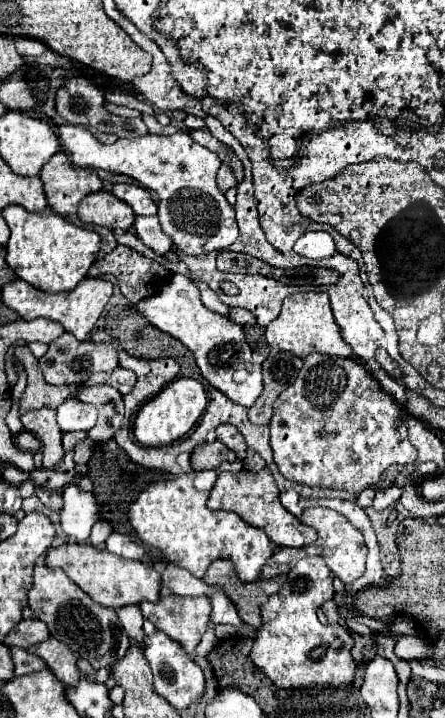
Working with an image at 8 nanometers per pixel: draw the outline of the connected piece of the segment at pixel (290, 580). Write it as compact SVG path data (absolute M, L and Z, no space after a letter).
M319 556L303 558L287 574L283 588L263 606L263 624L253 638L251 660L279 688L307 688L351 684L357 664L351 658L353 638L341 624L321 624L317 610L335 596L333 572Z

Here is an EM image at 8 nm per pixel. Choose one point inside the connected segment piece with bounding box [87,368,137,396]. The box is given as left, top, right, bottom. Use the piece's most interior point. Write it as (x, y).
(124, 380)

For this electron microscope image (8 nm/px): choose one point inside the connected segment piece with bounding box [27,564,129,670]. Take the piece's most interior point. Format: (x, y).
(93, 631)

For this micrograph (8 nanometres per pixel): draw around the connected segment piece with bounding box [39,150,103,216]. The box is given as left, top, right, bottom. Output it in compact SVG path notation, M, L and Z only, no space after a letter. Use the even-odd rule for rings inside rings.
M63 150L45 162L39 176L43 180L49 206L61 216L75 214L81 198L103 188L103 182L93 168L73 166Z

